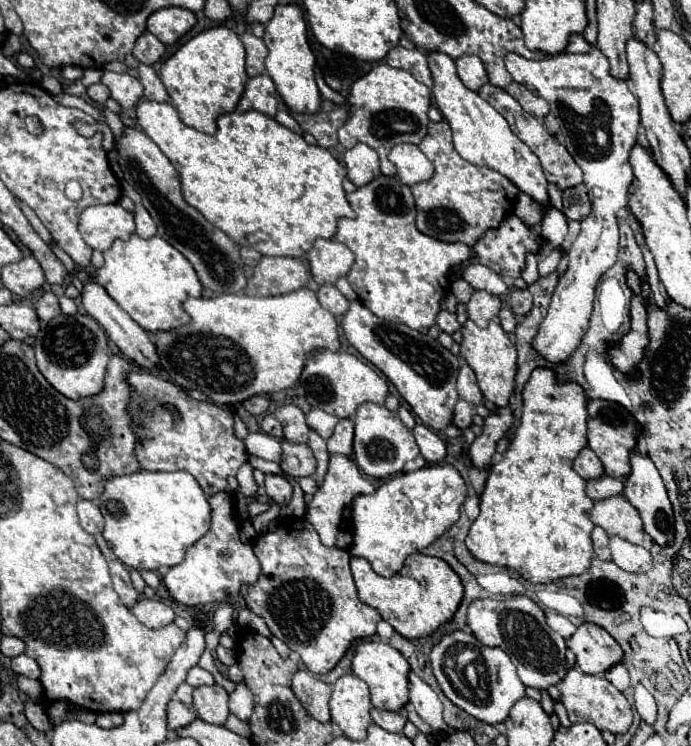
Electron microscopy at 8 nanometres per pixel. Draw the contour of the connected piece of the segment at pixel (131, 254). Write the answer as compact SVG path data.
M136 233L128 241L114 241L114 245L104 251L104 265L96 271L96 281L142 329L150 333L186 325L190 317L186 317L182 305L188 297L202 297L204 289L194 267L178 249L158 235L142 239Z

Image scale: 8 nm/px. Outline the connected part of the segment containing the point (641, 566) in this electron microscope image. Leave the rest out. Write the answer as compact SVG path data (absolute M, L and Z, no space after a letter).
M620 537L610 539L612 561L628 573L644 573L652 569L652 555L640 545L632 545Z

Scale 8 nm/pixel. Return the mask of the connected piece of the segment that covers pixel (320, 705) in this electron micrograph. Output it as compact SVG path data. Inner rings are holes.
M300 669L292 677L292 689L298 701L304 705L304 709L322 723L330 723L330 709L328 701L332 695L332 687L318 677L314 677L310 671Z

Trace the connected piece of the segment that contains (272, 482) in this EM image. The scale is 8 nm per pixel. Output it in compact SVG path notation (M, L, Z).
M266 475L266 493L278 507L284 507L292 499L292 485L280 475Z

